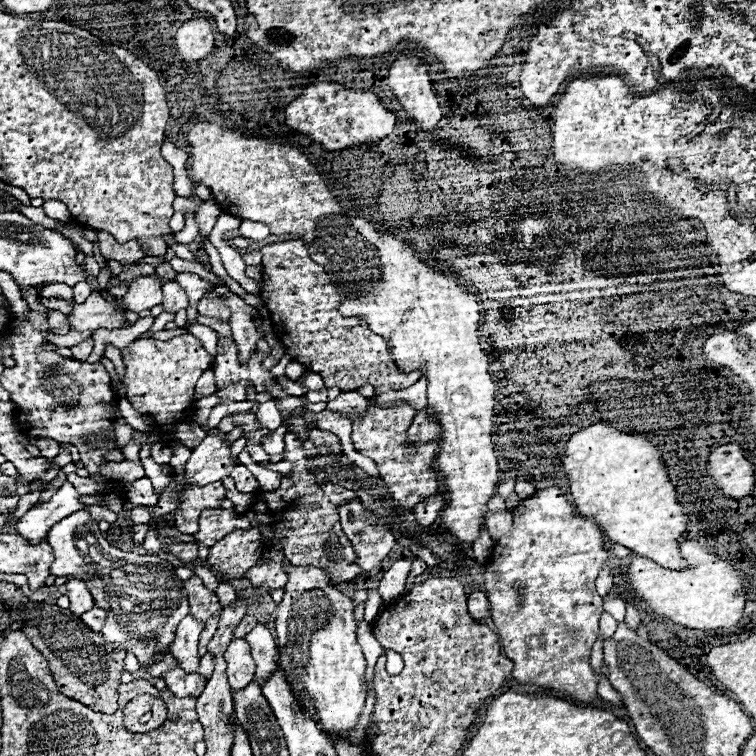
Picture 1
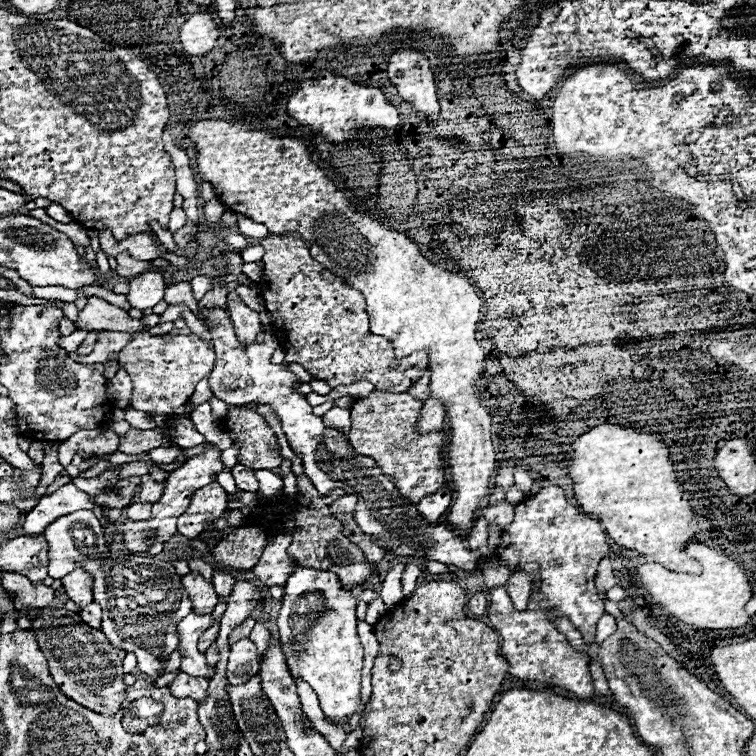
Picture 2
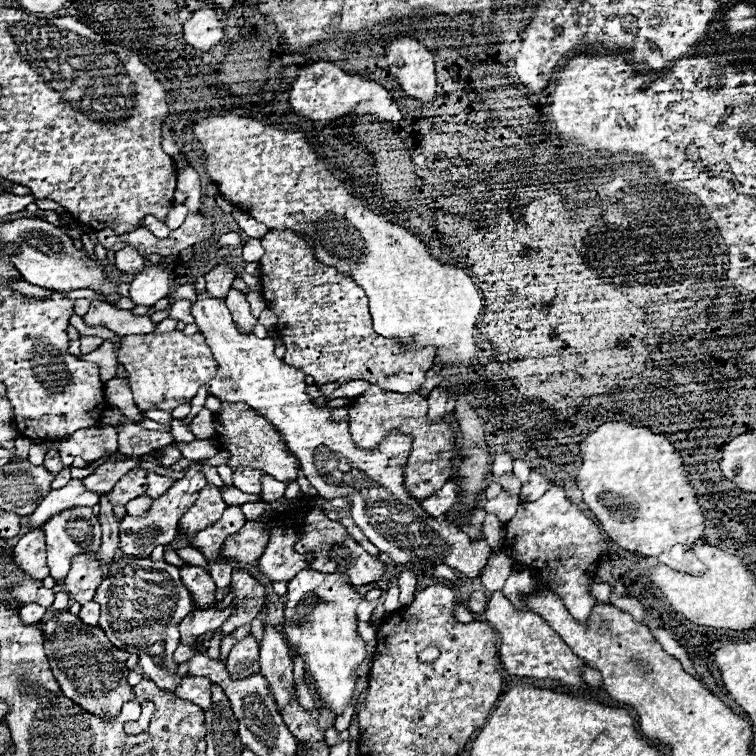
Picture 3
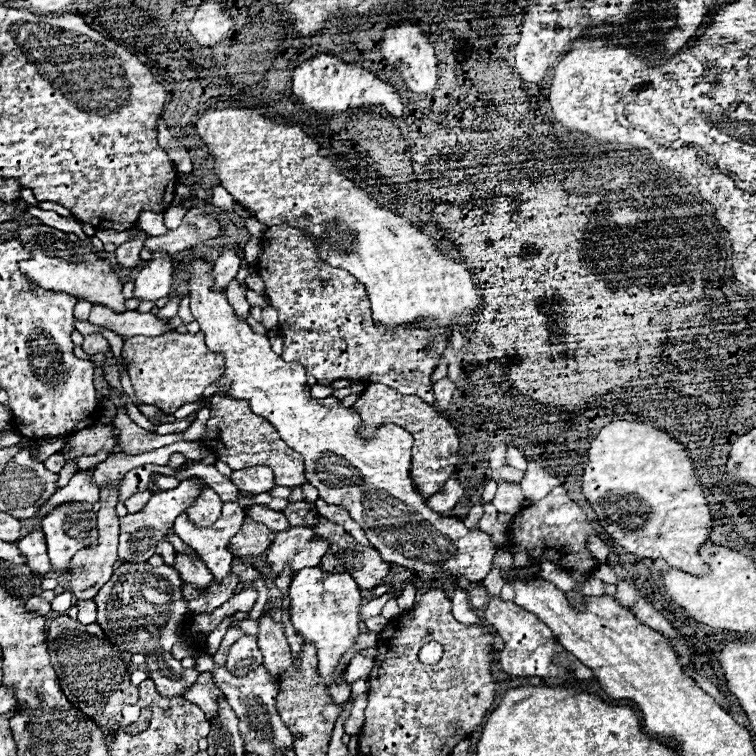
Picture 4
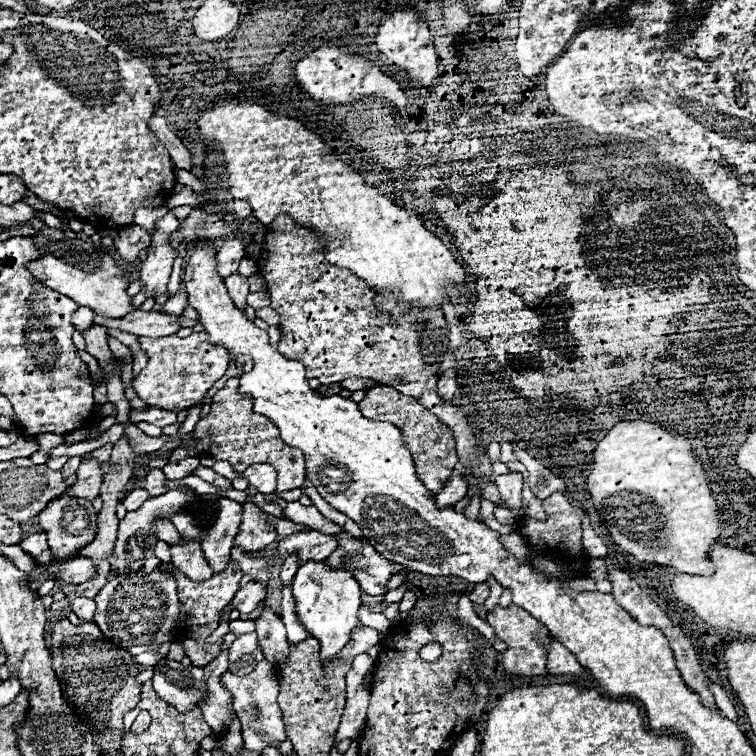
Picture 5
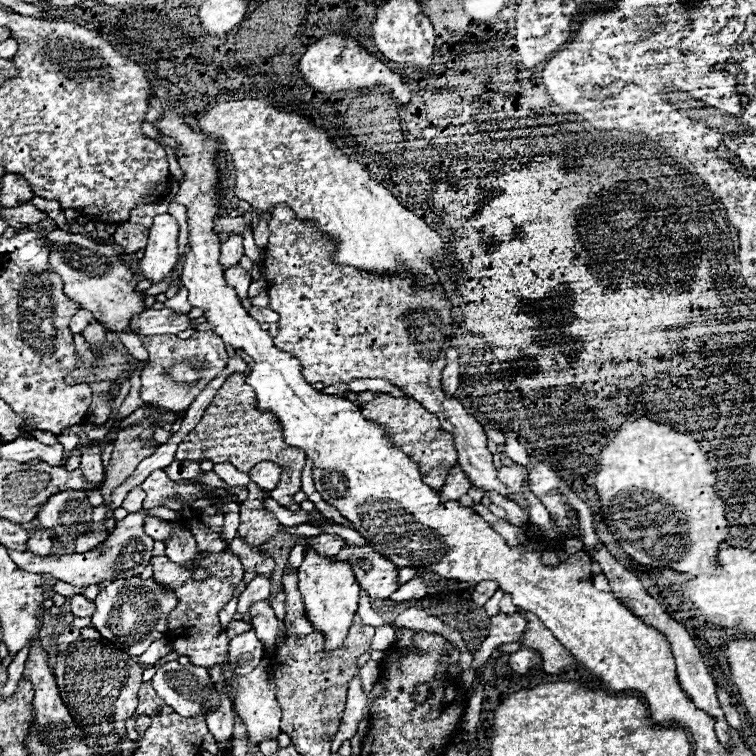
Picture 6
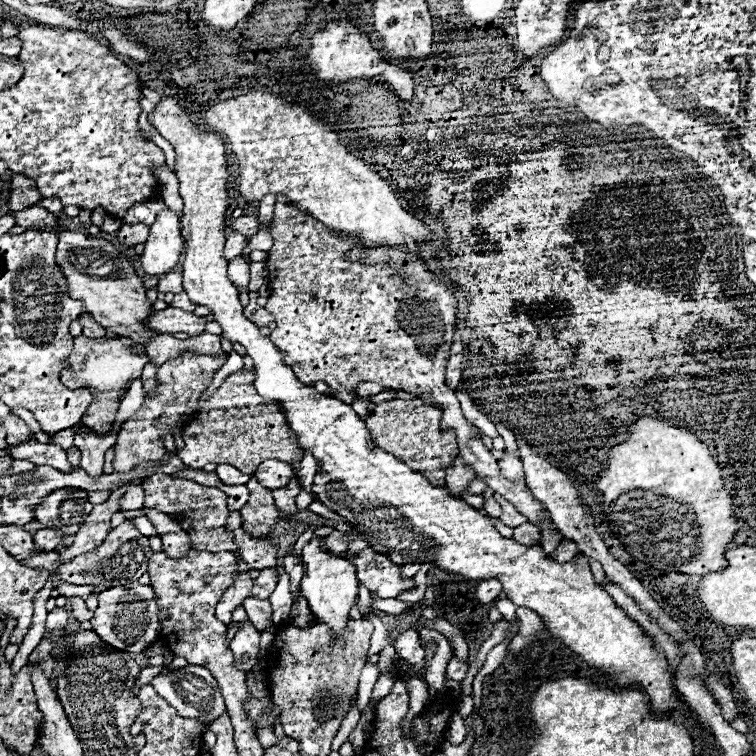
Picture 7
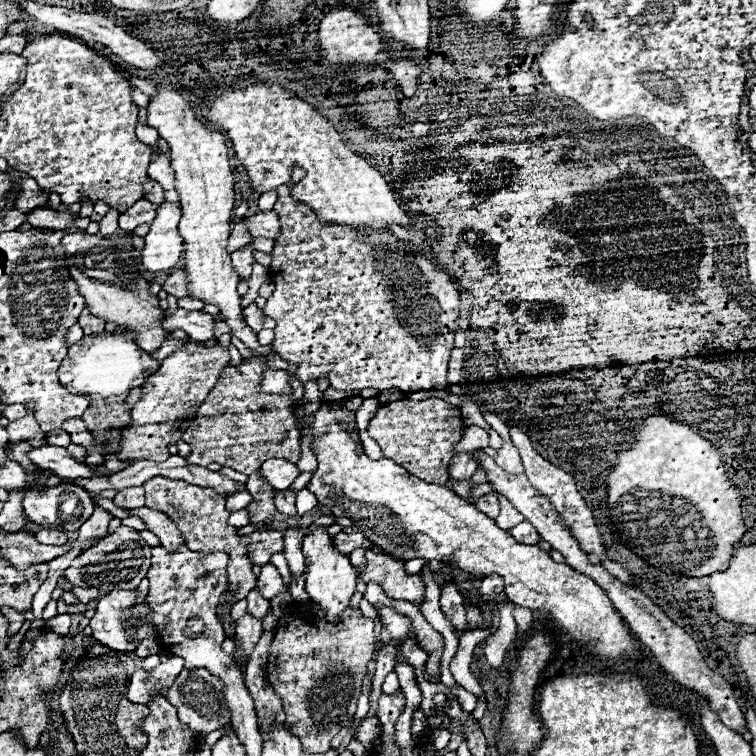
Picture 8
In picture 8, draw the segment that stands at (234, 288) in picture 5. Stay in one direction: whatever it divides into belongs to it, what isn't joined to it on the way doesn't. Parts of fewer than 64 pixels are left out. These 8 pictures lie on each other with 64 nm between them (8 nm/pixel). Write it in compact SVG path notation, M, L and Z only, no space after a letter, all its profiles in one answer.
M252 242L242 246L240 250L232 252L232 266L240 274L242 280L250 278L250 272L252 272L252 266L254 266L254 248L252 248Z

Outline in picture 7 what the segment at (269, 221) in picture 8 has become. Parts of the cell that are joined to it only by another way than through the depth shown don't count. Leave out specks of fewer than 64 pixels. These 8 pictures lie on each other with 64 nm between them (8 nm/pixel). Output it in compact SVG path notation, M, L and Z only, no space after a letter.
M240 216L236 220L228 220L228 226L232 224L232 230L236 232L242 232L246 236L254 236L256 232L260 232L262 224L260 224L260 218L258 216Z

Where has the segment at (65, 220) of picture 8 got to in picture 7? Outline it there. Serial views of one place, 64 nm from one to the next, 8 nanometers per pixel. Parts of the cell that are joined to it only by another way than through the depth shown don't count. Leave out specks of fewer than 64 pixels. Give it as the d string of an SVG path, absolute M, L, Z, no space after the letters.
M32 206L22 212L16 212L16 226L48 228L48 226L60 226L60 224L62 224L62 220L58 216L54 216L52 212L48 212L46 208L40 208L40 206Z

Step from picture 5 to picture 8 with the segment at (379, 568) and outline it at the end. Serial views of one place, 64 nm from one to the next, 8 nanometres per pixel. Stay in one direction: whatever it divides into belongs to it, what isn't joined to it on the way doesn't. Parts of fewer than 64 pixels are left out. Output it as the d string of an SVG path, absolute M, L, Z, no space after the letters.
M366 552L366 570L360 574L364 582L376 582L384 588L386 596L394 600L408 600L412 604L422 604L426 594L426 582L420 574L408 574L404 562L388 554Z

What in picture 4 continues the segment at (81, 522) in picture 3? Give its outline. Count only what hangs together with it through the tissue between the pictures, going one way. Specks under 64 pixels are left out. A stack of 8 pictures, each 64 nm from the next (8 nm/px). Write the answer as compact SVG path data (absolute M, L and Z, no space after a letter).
M66 502L66 504L50 510L48 514L44 514L42 520L40 520L40 524L42 524L42 532L46 534L50 564L54 568L54 572L58 572L58 574L64 574L68 570L74 552L78 552L82 548L88 548L90 544L94 544L98 540L96 514L92 510L92 504Z

